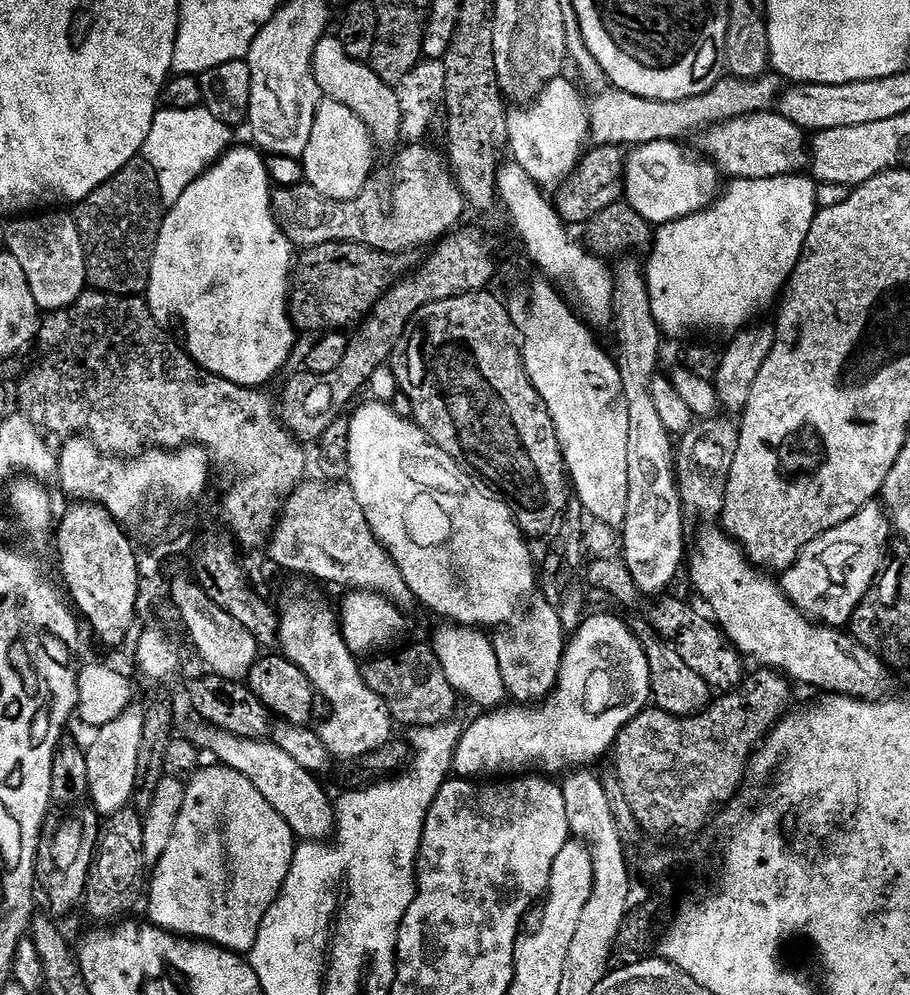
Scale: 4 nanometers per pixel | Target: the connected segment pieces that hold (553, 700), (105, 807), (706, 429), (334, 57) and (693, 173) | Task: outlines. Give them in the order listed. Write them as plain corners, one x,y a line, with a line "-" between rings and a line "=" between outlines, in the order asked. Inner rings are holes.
589,615
581,622
581,626
571,633
570,639
564,647
564,657
561,662
560,676
557,679
556,687
543,702
532,706
501,706
495,710
485,711
480,717
465,730
456,744
456,752
451,753
452,772
462,780
480,780
481,778
515,778
521,774
553,774
552,772
563,773
565,769
572,770
577,766
588,766
591,760
604,756
613,751
616,746
618,734
636,717
639,712
649,707
652,700
652,683
650,682
650,670
646,662
646,654
640,645
640,639
628,629
627,619
619,620
616,616
592,616
=
129,706
117,720
99,728
93,735
96,737
93,738
92,745
87,745
86,748
90,766
90,804
104,818
113,816
118,810
133,803
145,713
143,707
136,707
=
697,419
691,429
678,440
676,453
676,485
680,488
680,503
689,513
697,512
704,522
712,522
721,515
726,498
727,480
734,475
736,455
740,452
740,432
732,420
=
326,34
318,42
312,59
312,69
321,93
326,94
327,99
342,102
342,106
354,110
354,114
362,118
362,122
367,125
375,143
381,149
382,147
395,149
401,143
403,122
399,91
393,85
386,83
372,69
371,63
355,60
350,54
346,54
339,35
=
663,140
635,145
627,153
624,161
624,196
628,205
638,210
649,225
669,224
678,218
711,209
716,195
721,195
720,169
703,155
695,151
687,152
684,146
675,140

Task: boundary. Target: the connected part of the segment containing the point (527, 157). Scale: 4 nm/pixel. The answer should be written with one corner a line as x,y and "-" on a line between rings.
558,75
544,87
534,103
509,111
507,138
511,157
537,185
545,190
559,189
579,164
590,138
587,99
584,100
566,76

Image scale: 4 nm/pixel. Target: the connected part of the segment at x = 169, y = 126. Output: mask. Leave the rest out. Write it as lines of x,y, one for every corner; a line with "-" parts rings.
163,107
156,113
142,155
158,174
160,197
165,207
182,198
187,186
212,167
233,145
233,127
216,118
208,108

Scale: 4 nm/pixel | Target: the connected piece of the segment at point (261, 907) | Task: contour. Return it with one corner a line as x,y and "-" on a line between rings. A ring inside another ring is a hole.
219,762
213,765
213,768
201,767
200,771
187,781
186,802
182,802
182,814
178,814
178,826
174,826
174,838
170,838
170,846
166,846
166,854
162,854
162,858
154,865
153,872
156,873
153,876
151,873
150,876
150,887
146,892
149,898
149,910
146,916
157,928
165,928
178,936
207,940
210,944
217,944
219,948
248,954
251,953
254,942
258,938
258,930
262,926
262,918
266,918
266,910
270,910
270,906
276,901
286,882
286,874
290,874
290,862
296,853
298,837
292,833
290,826
282,818
282,814
278,814
278,810
274,810
274,806
270,806
270,802
258,792
254,782
250,782
250,778
238,774
238,770
233,768
225,768

